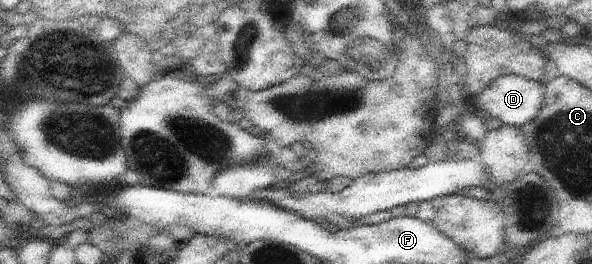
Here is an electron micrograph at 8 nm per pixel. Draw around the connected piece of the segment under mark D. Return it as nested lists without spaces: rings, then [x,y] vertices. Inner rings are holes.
[[[506,75],[493,80],[478,96],[473,97],[475,108],[484,117],[494,117],[504,124],[518,127],[524,126],[543,108],[546,87],[540,81],[522,75]]]

